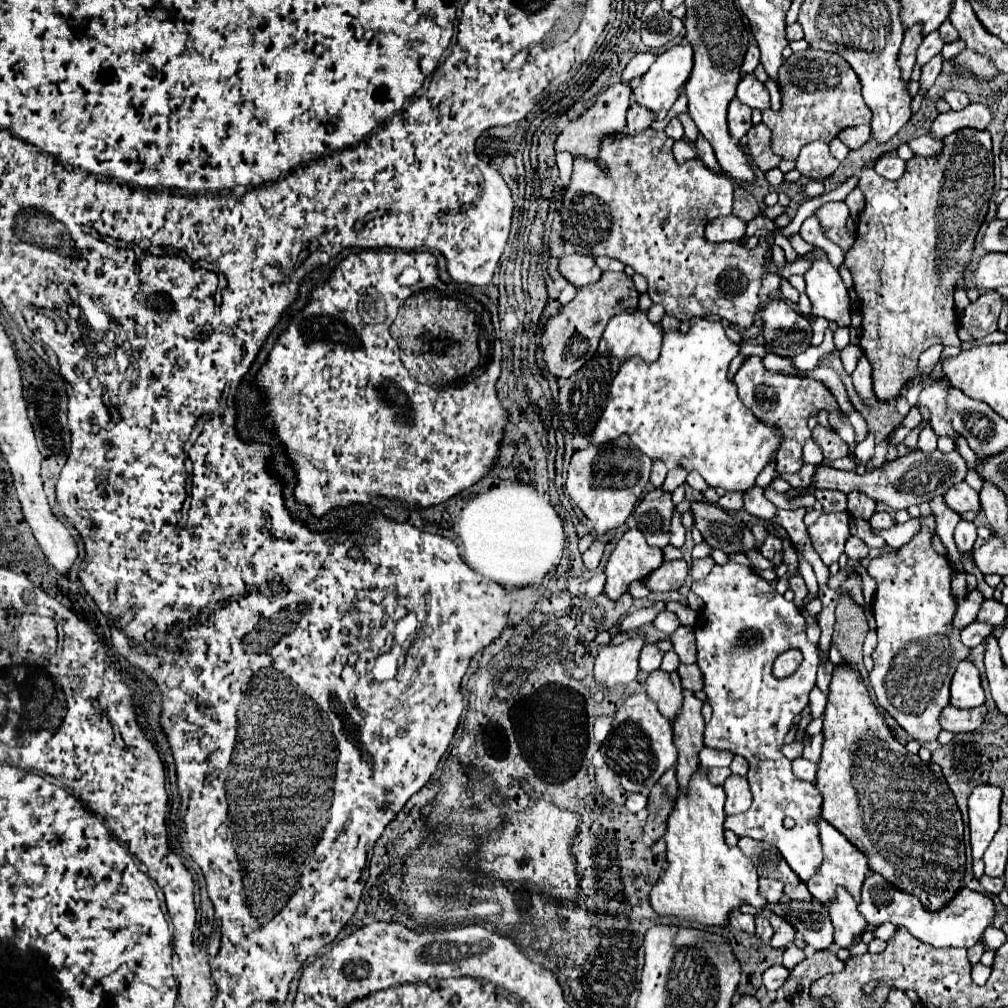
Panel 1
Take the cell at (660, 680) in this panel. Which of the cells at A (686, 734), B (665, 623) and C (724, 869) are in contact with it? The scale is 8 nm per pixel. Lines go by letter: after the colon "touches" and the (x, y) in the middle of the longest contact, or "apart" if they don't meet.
A: touches (681, 706)
B: apart
C: apart

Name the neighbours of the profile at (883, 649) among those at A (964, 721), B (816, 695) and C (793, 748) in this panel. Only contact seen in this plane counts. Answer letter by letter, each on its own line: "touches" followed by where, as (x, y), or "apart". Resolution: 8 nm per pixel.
A: touches (940, 715)
B: apart
C: apart

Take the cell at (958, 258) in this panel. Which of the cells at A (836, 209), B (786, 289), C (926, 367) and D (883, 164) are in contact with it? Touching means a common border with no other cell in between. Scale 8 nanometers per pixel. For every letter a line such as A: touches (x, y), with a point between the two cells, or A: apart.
A: touches (853, 244)
B: apart
C: touches (923, 351)
D: touches (887, 178)

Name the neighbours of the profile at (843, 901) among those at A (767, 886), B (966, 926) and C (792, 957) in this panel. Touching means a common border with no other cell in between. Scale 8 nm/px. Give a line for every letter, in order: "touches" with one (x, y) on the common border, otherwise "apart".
A: apart
B: touches (861, 914)
C: apart

